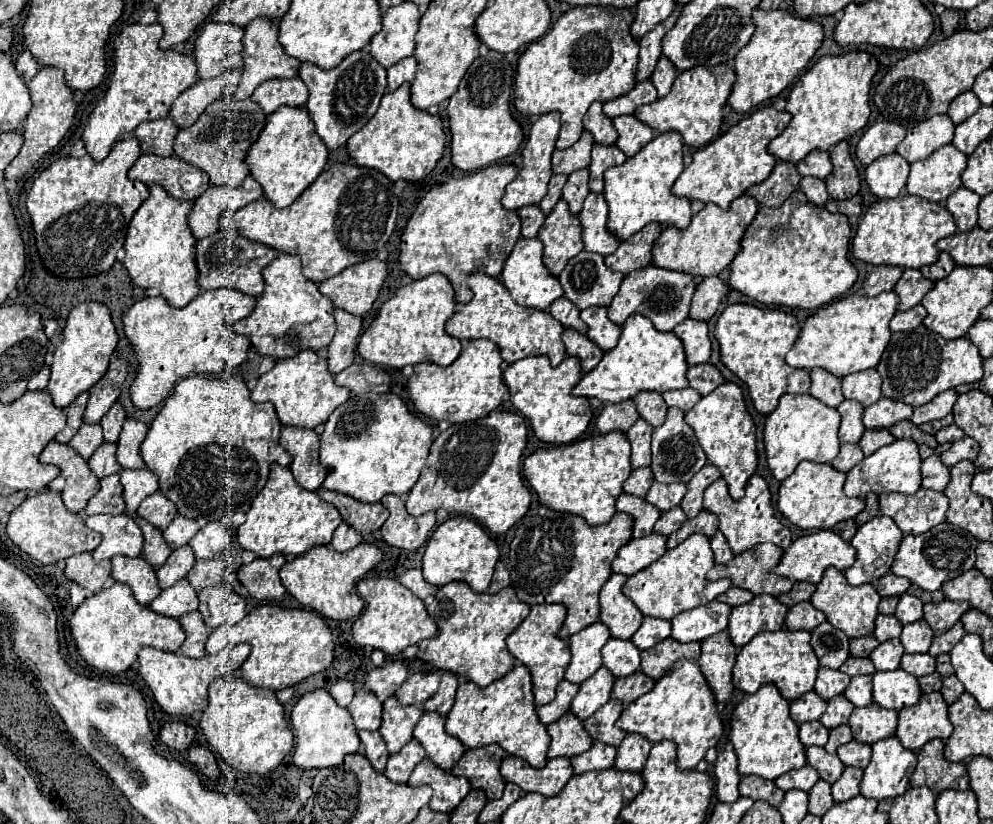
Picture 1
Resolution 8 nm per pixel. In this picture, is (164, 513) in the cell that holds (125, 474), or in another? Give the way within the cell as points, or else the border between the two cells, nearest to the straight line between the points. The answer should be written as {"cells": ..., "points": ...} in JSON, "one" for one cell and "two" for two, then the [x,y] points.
{"cells":"two","points":[[136,512],[138,510],[138,507],[141,505],[141,502],[146,497],[149,497],[152,493],[155,493],[157,490],[159,490]]}

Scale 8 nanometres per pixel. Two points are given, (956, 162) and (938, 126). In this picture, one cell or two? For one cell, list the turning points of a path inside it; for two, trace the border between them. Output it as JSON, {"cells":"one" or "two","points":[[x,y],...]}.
{"cells":"two","points":[[911,164],[927,159],[934,151],[952,144]]}

